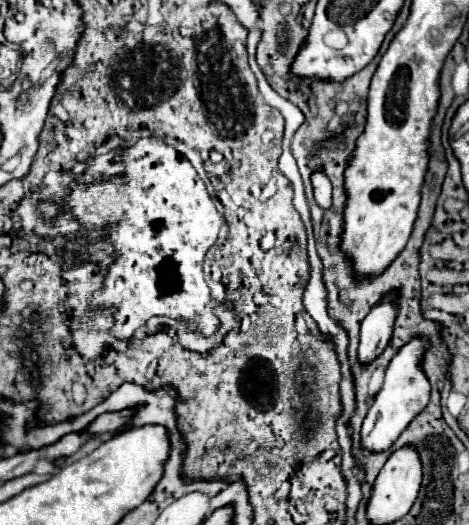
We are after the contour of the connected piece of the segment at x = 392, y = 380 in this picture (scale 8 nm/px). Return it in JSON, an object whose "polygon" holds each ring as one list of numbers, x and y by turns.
{"polygon":[[413,336,391,358,391,362,385,370,383,386,381,386,379,394,373,398,373,404,363,420,363,428,361,428,363,448,373,450,373,452,387,450,399,438,399,434,407,428,407,424,427,406,429,394,431,394,431,384,423,370,423,360,425,360,427,350,429,350,427,338]]}

